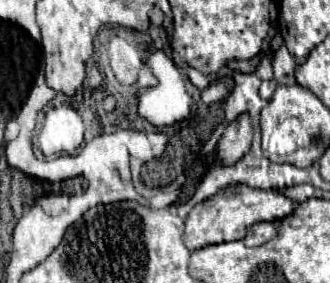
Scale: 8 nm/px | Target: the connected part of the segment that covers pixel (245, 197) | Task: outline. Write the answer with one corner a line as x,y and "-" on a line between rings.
246,185
220,189
214,197
198,203
188,213
186,229
184,229
184,245
188,247
188,251
196,251
206,245
244,239
250,225
254,225
258,221
282,219
282,217
290,215
294,211
294,207
296,207
296,203
292,203
288,197
284,197
282,193
278,193
274,189
262,191
262,189
250,189

